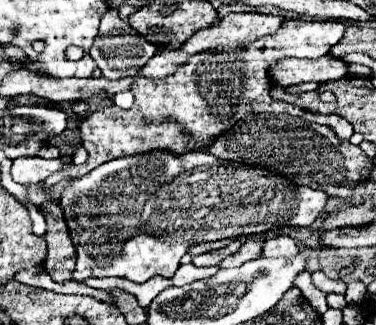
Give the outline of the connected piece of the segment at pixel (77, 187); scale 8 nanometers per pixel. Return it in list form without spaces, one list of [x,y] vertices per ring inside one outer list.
[[[154,149],[150,153],[140,153],[140,155],[130,155],[130,157],[118,157],[118,159],[110,159],[106,163],[102,163],[100,167],[96,167],[94,171],[90,171],[84,177],[76,177],[62,193],[60,199],[60,207],[64,209],[64,217],[70,229],[70,237],[72,243],[76,247],[76,269],[72,273],[74,281],[86,281],[90,277],[124,277],[130,279],[134,283],[144,283],[148,281],[152,275],[162,275],[162,277],[172,277],[178,269],[178,261],[180,257],[188,251],[190,245],[194,243],[202,243],[202,241],[216,241],[216,239],[234,239],[240,235],[252,235],[254,225],[268,225],[268,227],[278,227],[278,225],[294,225],[294,227],[308,227],[322,211],[322,207],[326,205],[328,197],[322,191],[310,189],[310,187],[298,187],[294,185],[290,179],[276,175],[268,169],[262,167],[252,167],[252,165],[244,165],[244,163],[236,163],[236,161],[224,161],[214,157],[208,151],[186,151],[184,155],[180,153],[170,153],[170,149]]]

